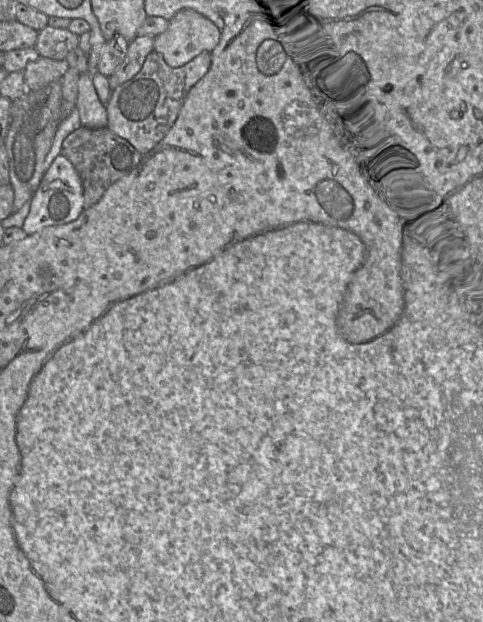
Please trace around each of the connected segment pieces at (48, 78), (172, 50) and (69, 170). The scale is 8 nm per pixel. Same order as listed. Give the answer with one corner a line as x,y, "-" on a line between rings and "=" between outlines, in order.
40,57
27,64
23,71
24,81
28,90
36,91
54,81
60,81
67,69
65,60
=
192,9
178,11
165,32
154,38
154,51
167,65
181,67
203,52
212,52
221,38
213,22
=
59,154
46,169
42,181
31,199
28,215
22,229
31,235
48,226
58,226
73,222
84,210
83,184
72,163

